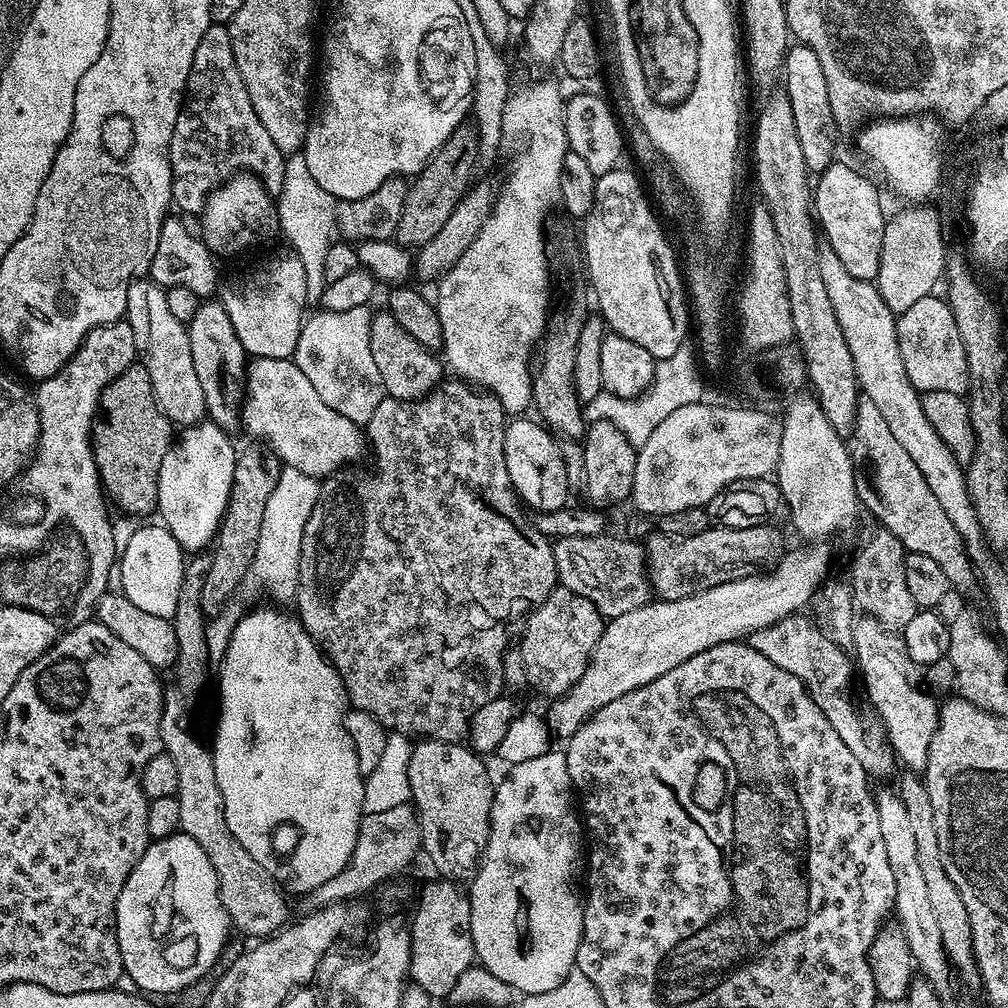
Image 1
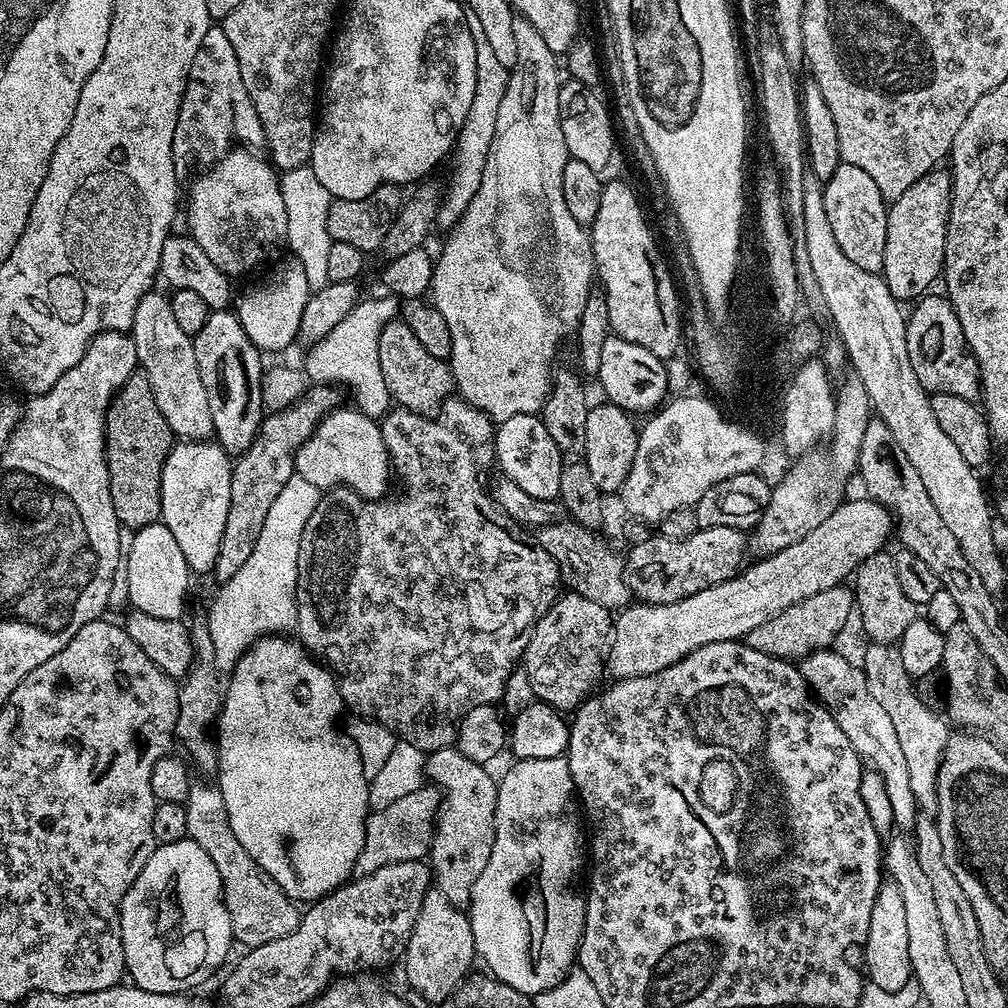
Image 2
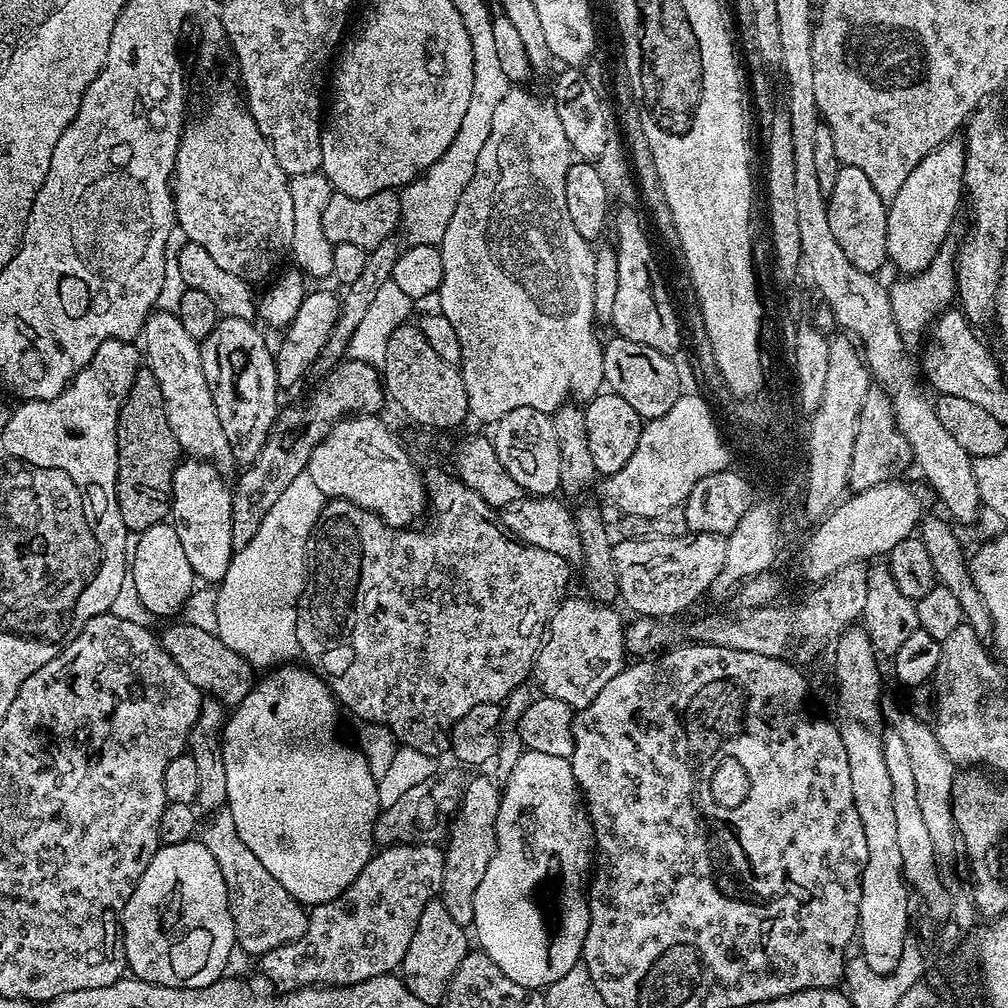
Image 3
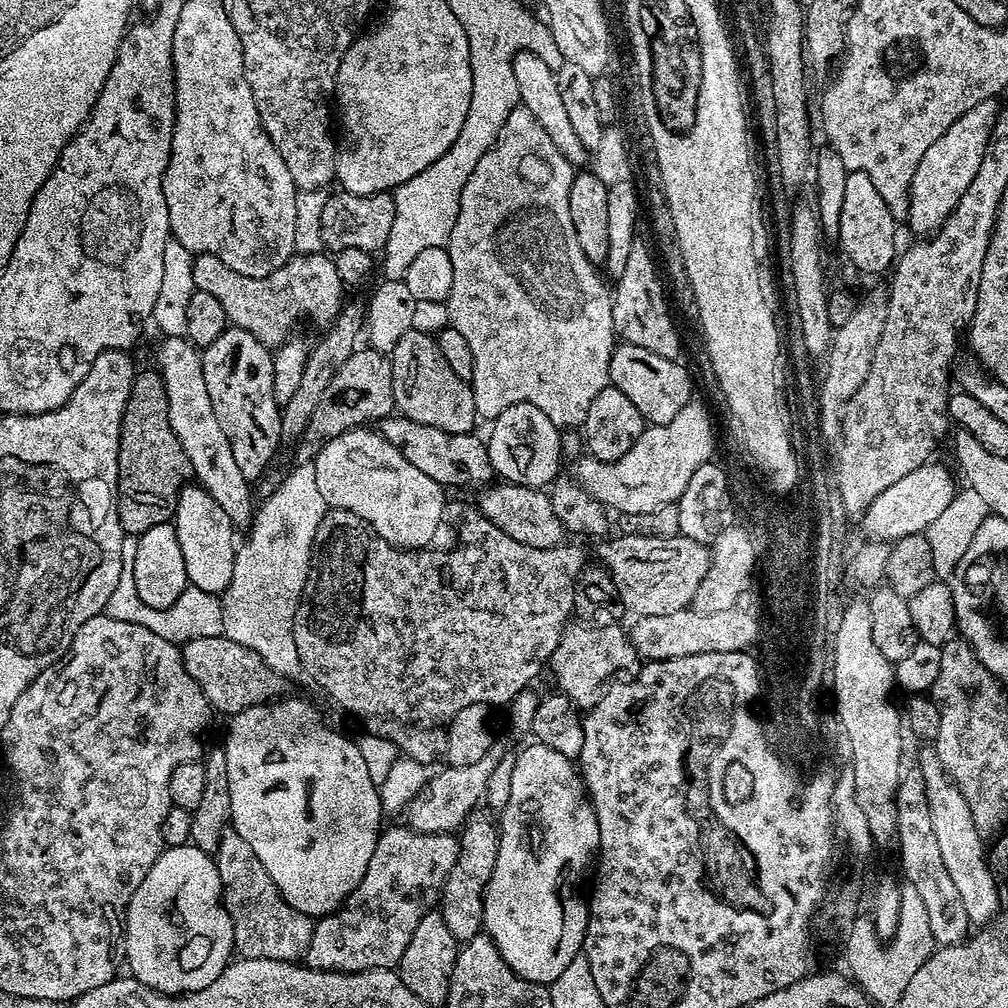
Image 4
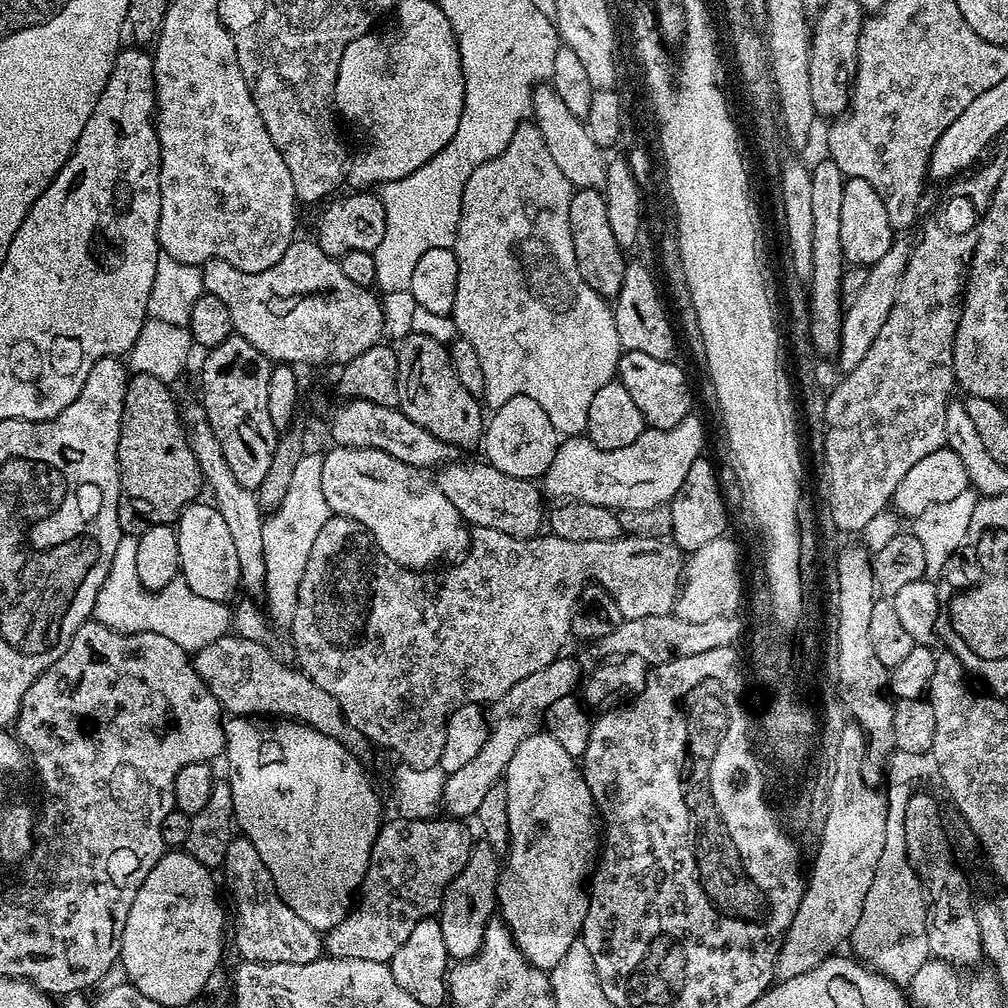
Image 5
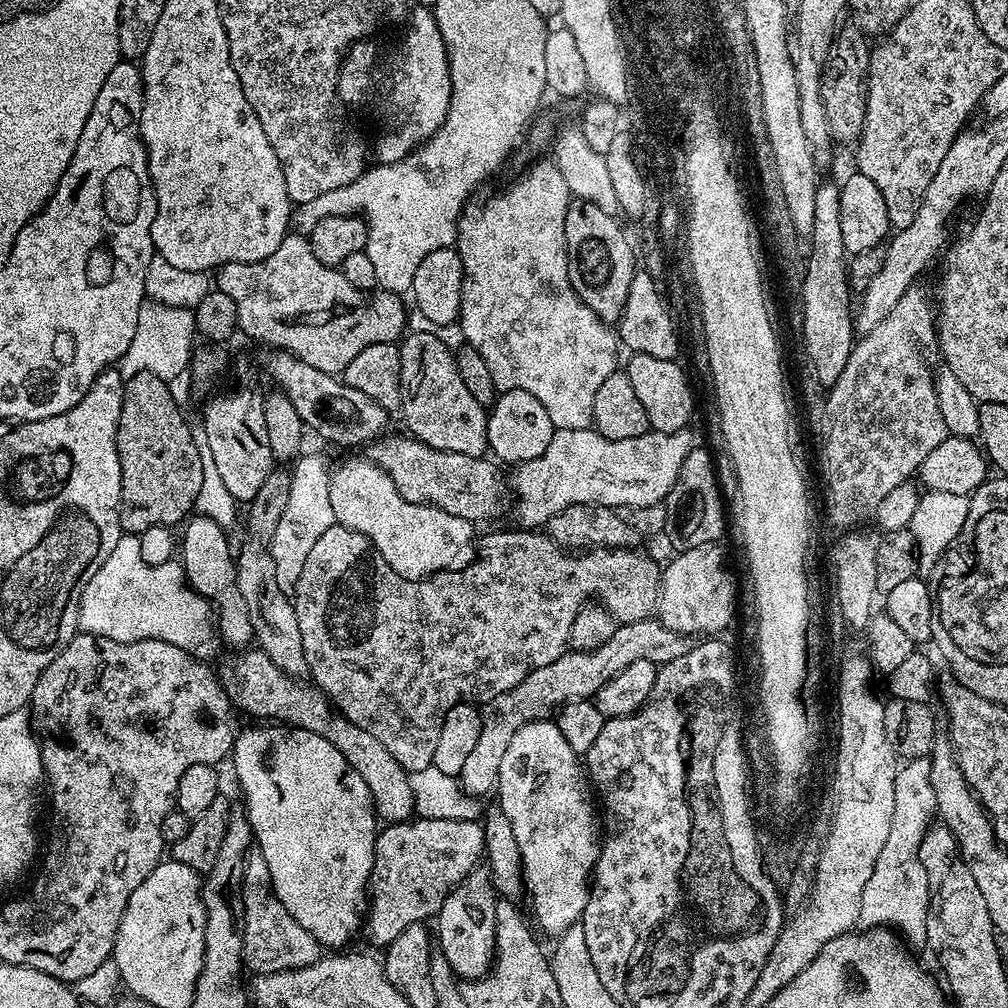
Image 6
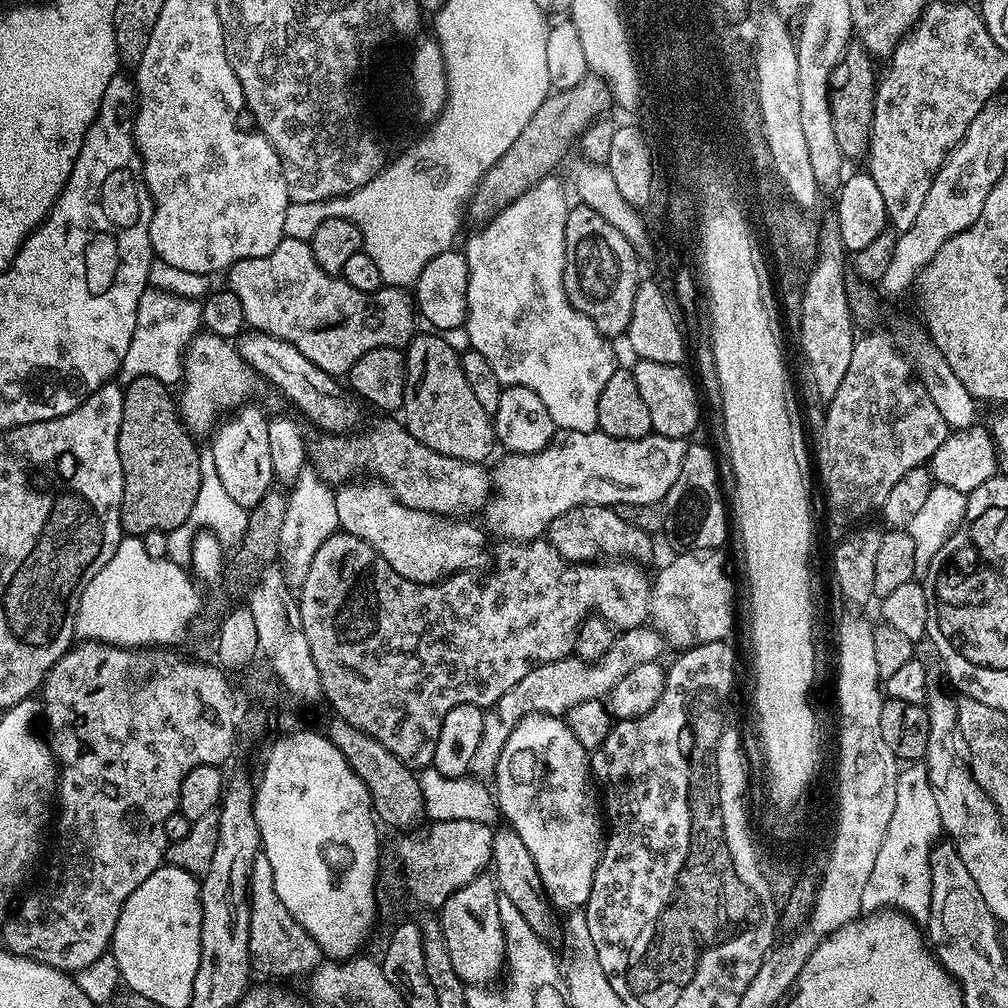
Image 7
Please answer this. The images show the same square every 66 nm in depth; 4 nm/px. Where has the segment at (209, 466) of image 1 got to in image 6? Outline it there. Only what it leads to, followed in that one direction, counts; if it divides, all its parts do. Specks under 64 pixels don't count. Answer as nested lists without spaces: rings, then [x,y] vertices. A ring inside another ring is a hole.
[[[193,515],[183,525],[182,536],[182,565],[185,578],[193,591],[214,605],[215,611],[220,611],[220,626],[218,622],[218,636],[228,644],[233,644],[236,650],[243,649],[253,643],[252,623],[250,614],[246,610],[246,602],[236,585],[236,561],[234,548],[228,545],[229,534],[220,524],[210,517]]]

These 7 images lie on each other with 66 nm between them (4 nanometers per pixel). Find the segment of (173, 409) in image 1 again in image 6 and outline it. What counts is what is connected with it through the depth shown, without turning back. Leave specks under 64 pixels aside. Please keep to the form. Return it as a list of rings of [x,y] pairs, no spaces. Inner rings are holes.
[[[260,548],[239,549],[236,561],[236,585],[250,614],[252,635],[260,651],[272,659],[287,676],[304,678],[309,675],[308,662],[302,646],[302,630],[298,630],[295,603],[280,589],[281,577],[276,574],[276,563],[271,551]]]

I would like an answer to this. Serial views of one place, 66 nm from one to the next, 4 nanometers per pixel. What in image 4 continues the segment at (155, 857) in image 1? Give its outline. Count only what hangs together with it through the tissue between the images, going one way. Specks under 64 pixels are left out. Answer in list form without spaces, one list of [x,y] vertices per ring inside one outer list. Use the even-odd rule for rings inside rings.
[[[192,843],[177,848],[164,848],[160,857],[150,866],[142,886],[132,895],[124,917],[122,952],[128,956],[128,968],[133,977],[141,980],[148,988],[167,996],[183,996],[186,992],[197,992],[218,974],[233,959],[234,930],[230,914],[224,905],[222,882],[218,878],[215,859],[209,853],[198,850]]]

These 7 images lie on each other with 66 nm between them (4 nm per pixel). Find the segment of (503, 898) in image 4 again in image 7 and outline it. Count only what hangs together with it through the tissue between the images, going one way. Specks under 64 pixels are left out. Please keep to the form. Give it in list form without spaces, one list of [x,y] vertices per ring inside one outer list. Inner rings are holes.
[[[530,712],[527,716],[522,717],[518,723],[510,730],[510,734],[504,740],[504,744],[500,747],[500,757],[494,773],[494,795],[497,804],[500,805],[501,817],[506,821],[507,827],[512,829],[522,838],[522,842],[526,844],[527,850],[534,858],[537,864],[537,870],[541,875],[543,885],[550,893],[551,899],[557,905],[560,904],[576,904],[572,906],[583,906],[588,903],[588,895],[590,894],[590,886],[594,882],[594,874],[596,867],[600,861],[600,855],[604,852],[604,842],[606,839],[606,820],[602,815],[602,808],[599,803],[596,804],[592,800],[588,800],[588,780],[590,784],[590,756],[585,750],[578,738],[574,736],[567,723],[559,716],[548,716],[544,712]]]

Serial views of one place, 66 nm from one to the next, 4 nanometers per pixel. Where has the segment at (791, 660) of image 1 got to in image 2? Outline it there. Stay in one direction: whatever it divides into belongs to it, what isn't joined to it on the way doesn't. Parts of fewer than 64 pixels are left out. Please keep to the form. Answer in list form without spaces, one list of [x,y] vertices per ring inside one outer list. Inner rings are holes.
[[[836,650],[811,652],[799,661],[798,667],[812,695],[832,713],[838,726],[842,726],[842,734],[850,738],[850,746],[854,746],[861,761],[881,776],[886,795],[890,798],[895,827],[900,830],[915,829],[918,807],[914,793],[910,790],[905,755],[902,754],[890,716],[867,689],[864,669],[855,663],[852,665],[846,657],[839,656]]]

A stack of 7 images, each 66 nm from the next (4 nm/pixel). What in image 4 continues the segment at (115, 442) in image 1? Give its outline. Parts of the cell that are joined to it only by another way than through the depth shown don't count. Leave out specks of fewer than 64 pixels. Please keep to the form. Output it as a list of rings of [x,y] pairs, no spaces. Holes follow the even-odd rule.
[[[137,371],[134,382],[130,386],[130,398],[126,398],[126,410],[122,414],[120,427],[120,445],[118,446],[118,478],[116,479],[116,509],[120,515],[120,524],[125,533],[139,534],[150,530],[150,526],[162,526],[175,517],[176,503],[180,491],[186,486],[190,469],[186,451],[182,443],[175,437],[170,426],[167,409],[166,386],[159,371]]]

